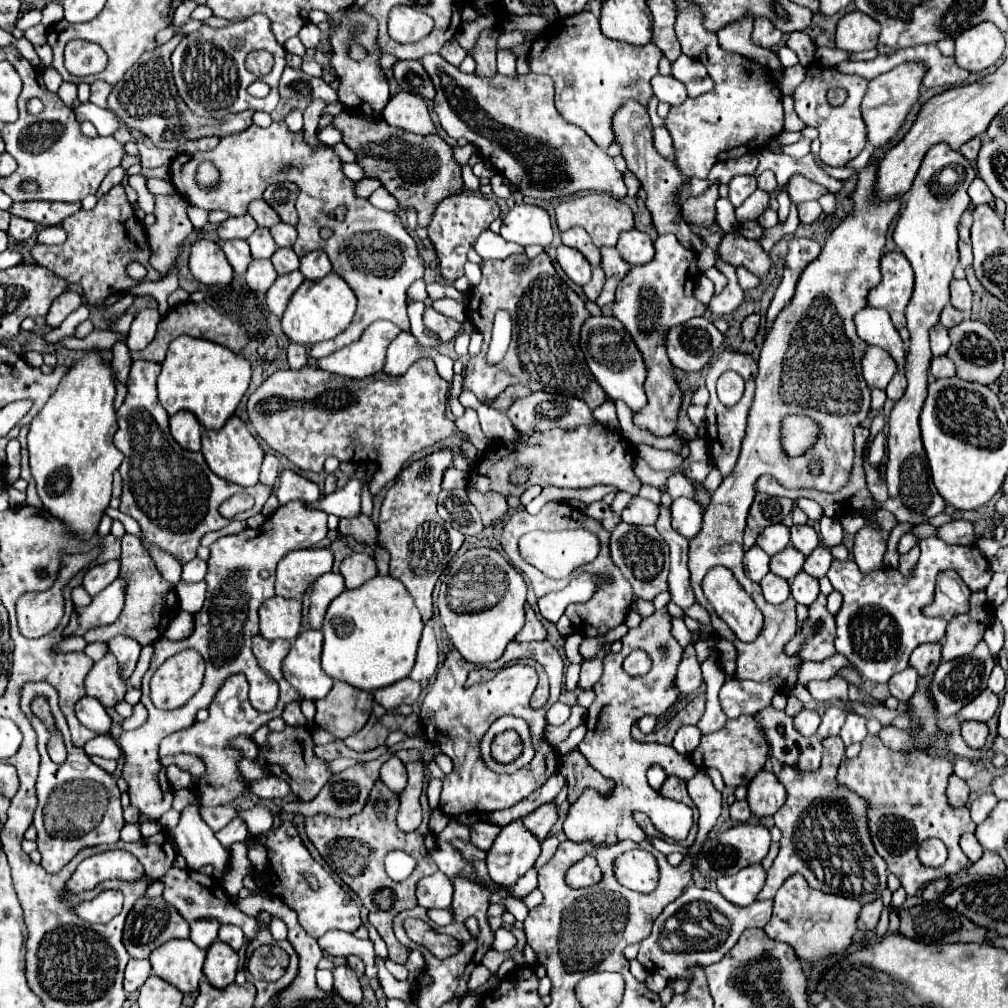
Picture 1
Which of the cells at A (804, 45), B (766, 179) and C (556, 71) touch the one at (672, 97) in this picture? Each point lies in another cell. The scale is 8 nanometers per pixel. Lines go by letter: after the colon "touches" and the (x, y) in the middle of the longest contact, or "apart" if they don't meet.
A: apart
B: apart
C: touches (651, 84)

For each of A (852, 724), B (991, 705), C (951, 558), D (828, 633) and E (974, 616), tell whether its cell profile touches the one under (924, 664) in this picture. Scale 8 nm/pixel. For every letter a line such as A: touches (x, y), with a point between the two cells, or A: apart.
A: apart
B: apart
C: touches (921, 644)
D: apart
E: touches (941, 652)

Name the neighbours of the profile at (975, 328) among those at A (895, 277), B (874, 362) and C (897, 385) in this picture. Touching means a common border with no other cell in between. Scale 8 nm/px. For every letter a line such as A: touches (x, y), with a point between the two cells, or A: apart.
A: apart
B: apart
C: apart

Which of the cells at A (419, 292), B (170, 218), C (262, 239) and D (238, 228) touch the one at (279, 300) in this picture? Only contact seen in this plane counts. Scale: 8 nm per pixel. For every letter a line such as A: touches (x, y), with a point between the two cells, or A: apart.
A: apart
B: apart
C: apart
D: apart

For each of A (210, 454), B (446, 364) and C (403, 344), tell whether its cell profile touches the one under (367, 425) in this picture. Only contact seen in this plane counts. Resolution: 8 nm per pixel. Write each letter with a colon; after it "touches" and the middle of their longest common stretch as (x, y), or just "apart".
A: touches (254, 433)
B: touches (437, 370)
C: touches (405, 372)

